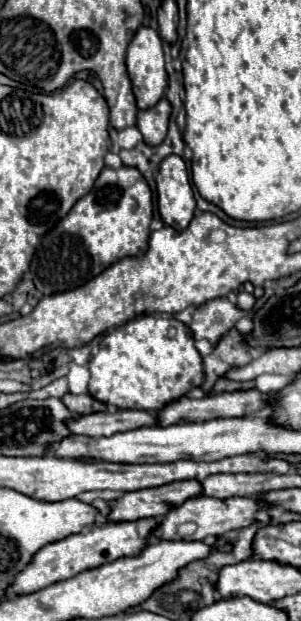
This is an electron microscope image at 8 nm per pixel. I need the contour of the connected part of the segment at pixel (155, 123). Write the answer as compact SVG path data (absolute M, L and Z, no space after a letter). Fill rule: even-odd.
M162 97L154 107L150 109L140 109L138 111L138 129L148 145L160 145L164 141L166 131L168 131L168 121L170 121L172 105L166 97Z

